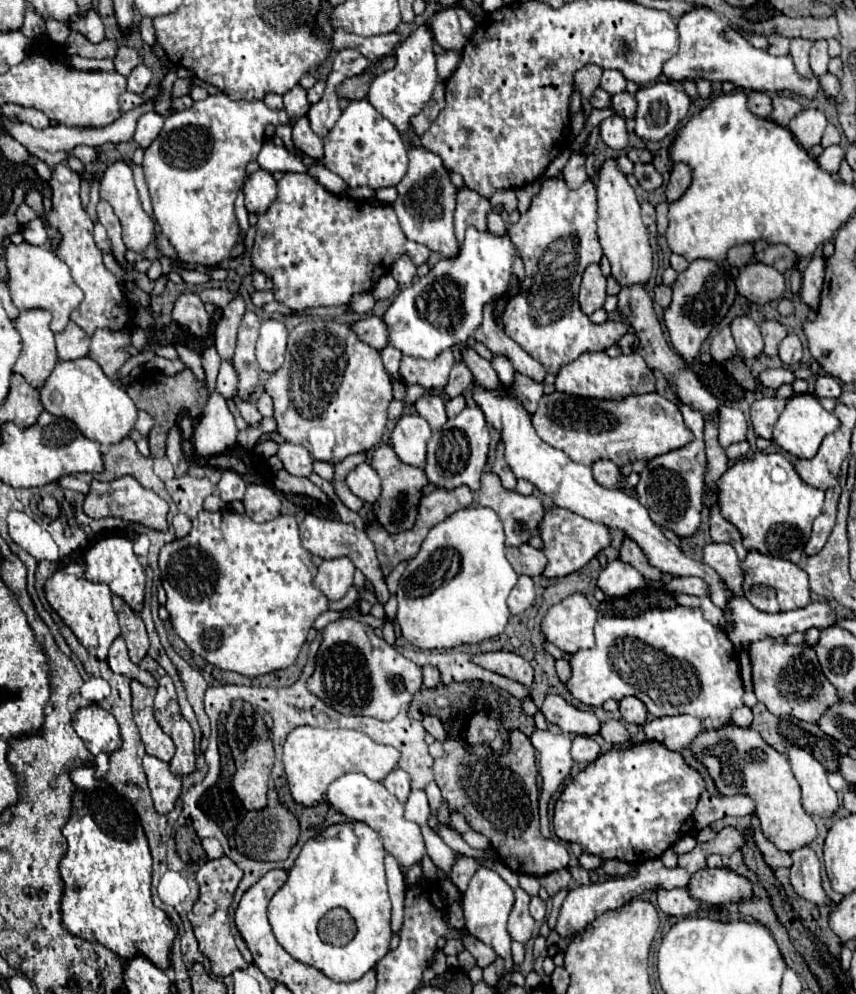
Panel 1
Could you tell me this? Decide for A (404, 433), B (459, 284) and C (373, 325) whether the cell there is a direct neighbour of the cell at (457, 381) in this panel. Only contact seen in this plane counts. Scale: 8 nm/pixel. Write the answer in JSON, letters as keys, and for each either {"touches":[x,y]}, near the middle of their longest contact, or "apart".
{"A":"apart","B":"apart","C":"apart"}

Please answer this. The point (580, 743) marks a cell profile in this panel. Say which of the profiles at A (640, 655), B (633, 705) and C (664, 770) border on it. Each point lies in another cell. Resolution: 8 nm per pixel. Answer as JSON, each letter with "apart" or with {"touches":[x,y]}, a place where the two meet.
{"A":"apart","B":"apart","C":{"touches":[593,760]}}

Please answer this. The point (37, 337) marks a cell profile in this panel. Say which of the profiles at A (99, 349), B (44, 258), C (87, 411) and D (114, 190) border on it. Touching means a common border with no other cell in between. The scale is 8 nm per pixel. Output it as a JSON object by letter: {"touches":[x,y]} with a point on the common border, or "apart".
{"A":"apart","B":{"touches":[42,309]},"C":{"touches":[50,373]},"D":"apart"}

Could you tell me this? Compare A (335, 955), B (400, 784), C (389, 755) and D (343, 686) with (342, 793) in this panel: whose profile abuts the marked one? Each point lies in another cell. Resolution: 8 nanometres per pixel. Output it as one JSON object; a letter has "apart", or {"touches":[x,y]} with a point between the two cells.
{"A":{"touches":[372,829]},"B":{"touches":[392,794]},"C":{"touches":[348,773]},"D":"apart"}

